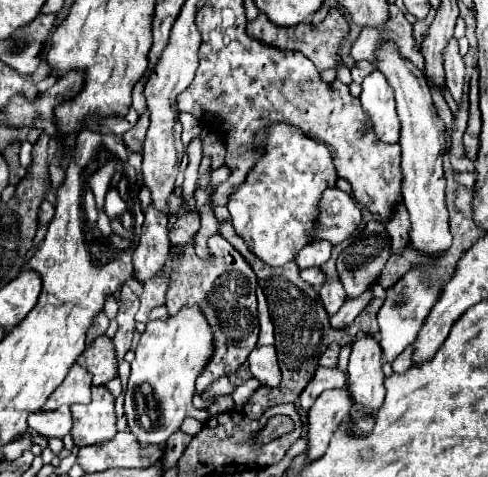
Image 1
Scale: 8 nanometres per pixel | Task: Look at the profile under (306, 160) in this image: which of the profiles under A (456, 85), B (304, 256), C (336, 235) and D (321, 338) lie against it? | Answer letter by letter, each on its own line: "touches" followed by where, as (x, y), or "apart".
A: apart
B: touches (302, 248)
C: touches (320, 209)
D: touches (254, 252)

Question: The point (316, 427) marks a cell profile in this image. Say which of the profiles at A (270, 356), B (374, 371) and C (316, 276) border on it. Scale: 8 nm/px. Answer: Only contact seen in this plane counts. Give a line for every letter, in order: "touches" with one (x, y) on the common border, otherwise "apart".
A: apart
B: touches (350, 395)
C: apart

